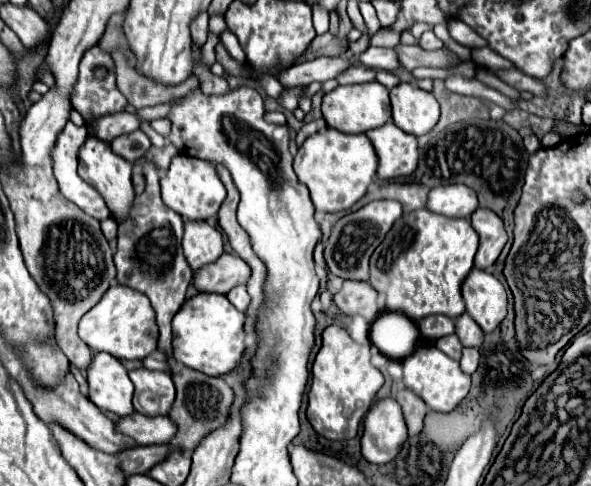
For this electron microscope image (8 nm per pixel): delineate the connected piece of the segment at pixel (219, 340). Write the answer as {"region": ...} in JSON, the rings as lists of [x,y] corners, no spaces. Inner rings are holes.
{"region":[[[198,293],[186,299],[172,319],[174,359],[206,375],[228,375],[232,371],[238,371],[246,351],[244,317],[244,313],[232,309],[232,303],[224,295]]]}

